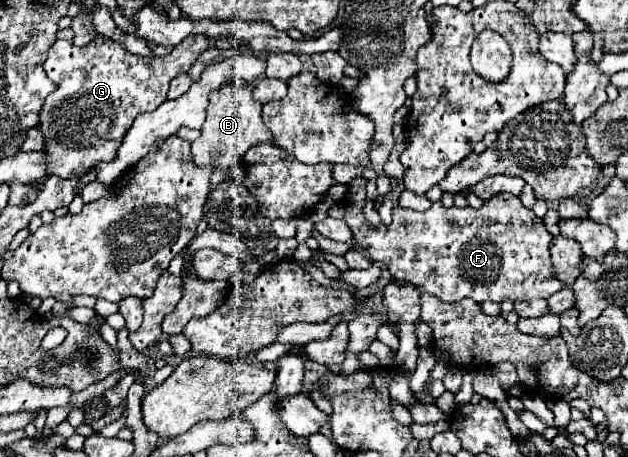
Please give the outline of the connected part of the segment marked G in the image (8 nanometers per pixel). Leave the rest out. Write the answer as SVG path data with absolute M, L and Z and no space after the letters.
M193 34L193 38L185 38L185 42L177 44L173 52L165 56L135 56L121 48L121 44L107 42L89 42L87 46L75 46L69 40L57 40L49 48L49 56L45 60L47 76L55 78L57 90L45 98L41 110L41 132L45 136L45 152L47 152L47 172L59 178L77 178L85 174L95 162L105 160L111 162L117 154L117 148L127 134L129 126L141 112L151 112L159 104L165 102L169 82L189 70L189 66L197 60L201 52L207 50L207 38L201 34Z

